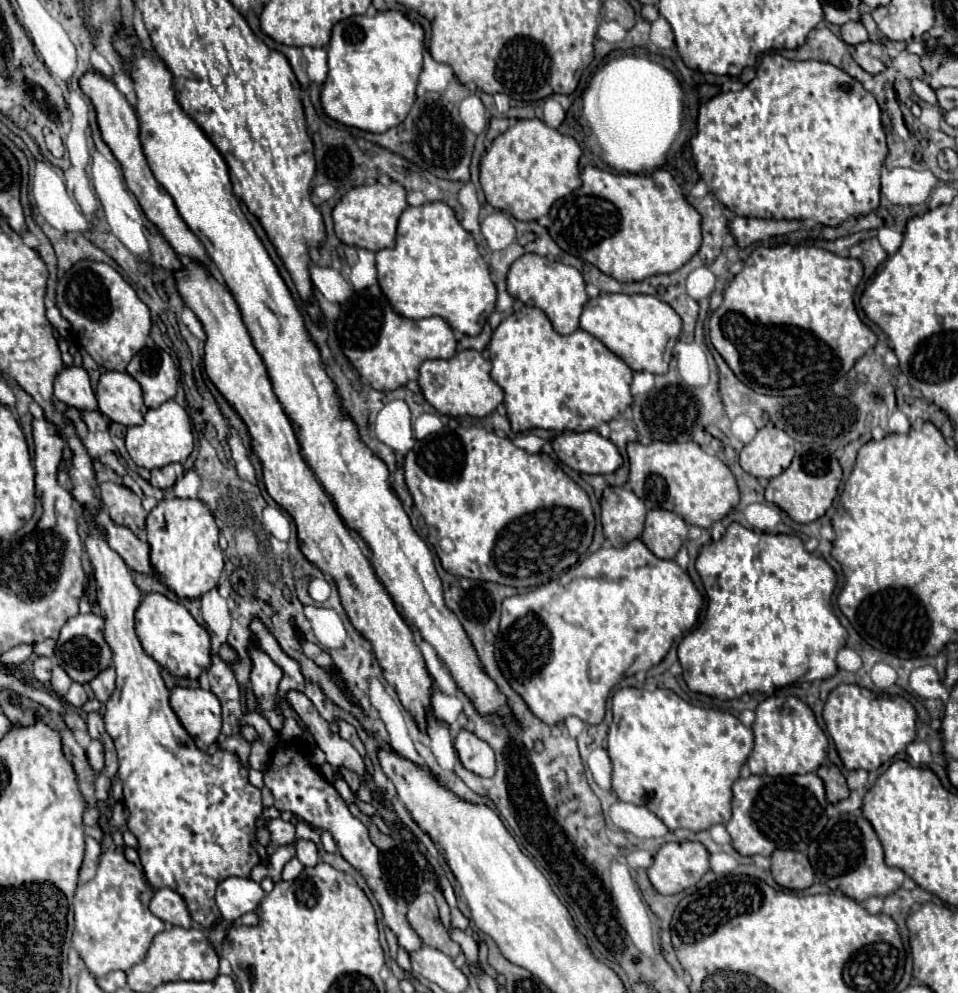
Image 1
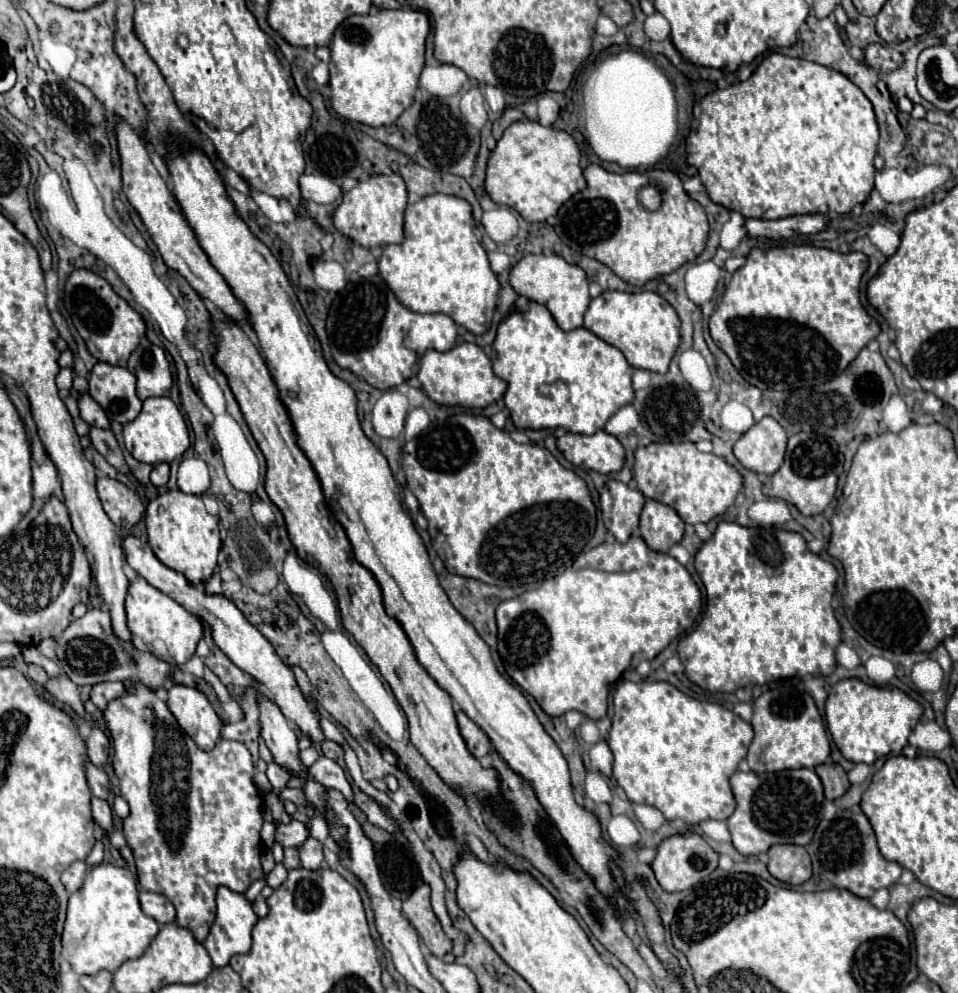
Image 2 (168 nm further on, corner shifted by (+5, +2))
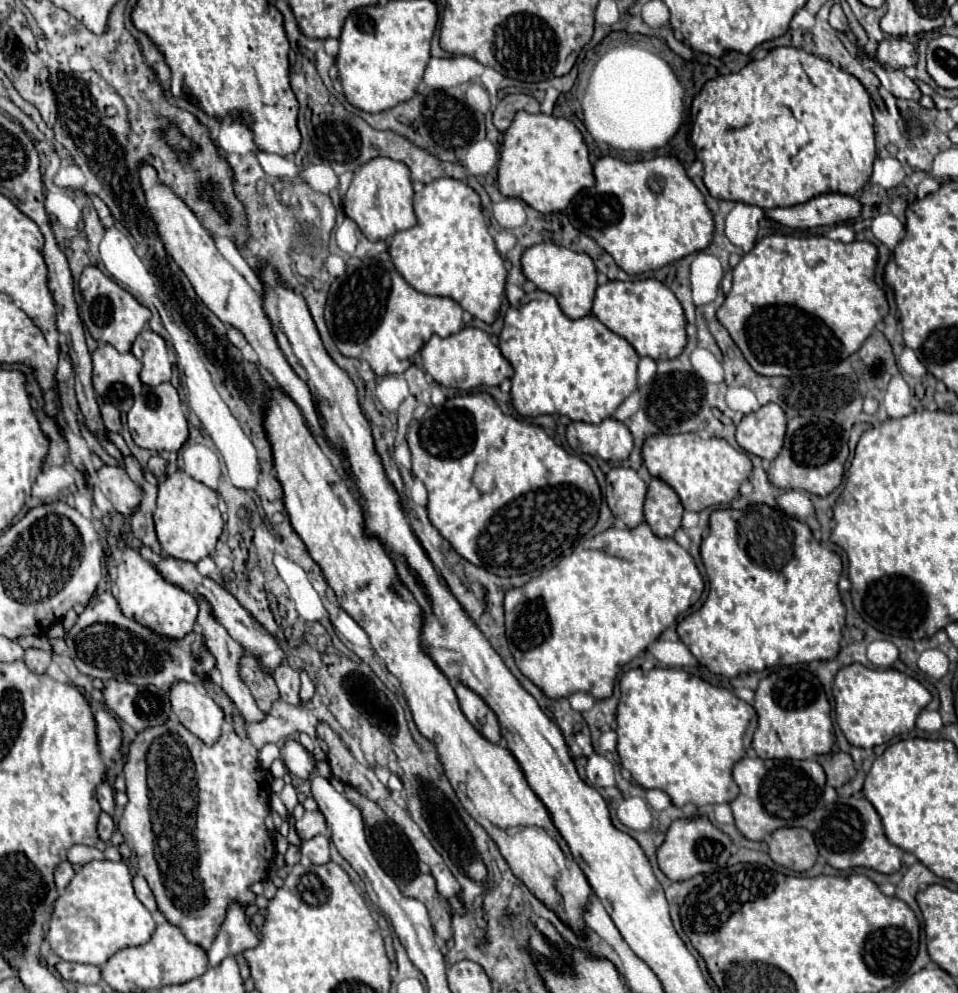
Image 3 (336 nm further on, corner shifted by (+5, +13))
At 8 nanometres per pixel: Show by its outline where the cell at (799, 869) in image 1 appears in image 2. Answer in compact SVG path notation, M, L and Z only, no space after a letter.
M775 844L769 848L769 872L783 882L803 884L811 878L811 858L805 846L797 844Z

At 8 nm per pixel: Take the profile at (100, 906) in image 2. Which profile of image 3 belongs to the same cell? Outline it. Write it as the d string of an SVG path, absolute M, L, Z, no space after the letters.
M91 861L83 865L51 915L47 941L63 961L91 963L103 967L117 951L143 945L155 931L155 921L145 905L135 897L129 867L123 861Z

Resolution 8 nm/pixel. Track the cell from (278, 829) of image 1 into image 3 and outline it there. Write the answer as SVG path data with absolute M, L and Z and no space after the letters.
M319 811L313 813L305 813L301 819L295 821L295 829L301 841L311 839L315 835L323 835L327 833L327 825L325 825L325 817Z

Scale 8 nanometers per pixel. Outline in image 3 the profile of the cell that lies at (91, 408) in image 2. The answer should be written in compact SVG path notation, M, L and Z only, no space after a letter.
M103 403L103 405L99 407L99 411L101 411L101 419L103 419L103 425L105 425L107 431L113 431L113 433L121 431L119 409L115 409L115 407L109 405L109 403Z

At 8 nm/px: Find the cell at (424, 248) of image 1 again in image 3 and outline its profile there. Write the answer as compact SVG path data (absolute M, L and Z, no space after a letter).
M441 177L415 193L413 209L417 225L395 233L389 243L395 269L419 293L451 297L475 319L493 323L501 307L507 269L483 223L479 195L463 181Z

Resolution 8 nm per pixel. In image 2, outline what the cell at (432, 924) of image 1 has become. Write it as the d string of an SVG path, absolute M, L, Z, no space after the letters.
M421 884L405 902L403 902L403 916L409 920L409 924L417 930L427 950L443 958L447 952L451 952L451 940L445 936L437 916L431 908L431 890L427 884Z

